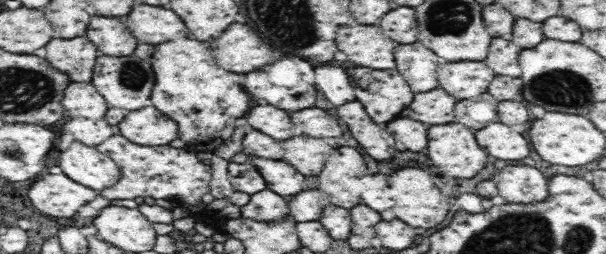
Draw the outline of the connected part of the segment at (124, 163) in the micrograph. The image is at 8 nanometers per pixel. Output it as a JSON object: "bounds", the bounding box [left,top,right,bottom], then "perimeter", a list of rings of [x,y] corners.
{"bounds":[97,135,212,204],"perimeter":[[[112,135],[108,140],[97,144],[100,152],[108,155],[121,170],[120,180],[100,192],[108,200],[132,200],[142,196],[152,198],[180,198],[188,204],[201,204],[202,196],[210,192],[212,180],[211,165],[202,156],[187,148],[178,149],[169,145],[139,145],[131,143],[122,135]]]}

